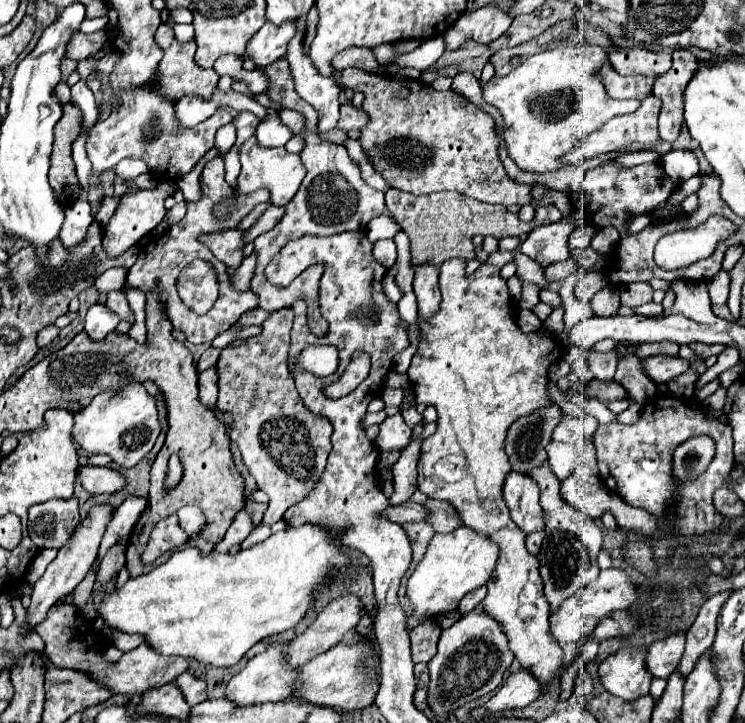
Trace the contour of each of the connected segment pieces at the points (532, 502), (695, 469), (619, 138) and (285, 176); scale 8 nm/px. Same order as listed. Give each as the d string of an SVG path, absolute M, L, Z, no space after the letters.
M511 471L502 494L512 520L524 533L544 529L544 513L538 503L540 490L528 474Z
M692 437L674 453L674 477L680 481L694 479L706 471L714 457L714 441L710 437Z
M652 95L652 97L646 97L642 101L642 105L630 113L630 115L622 115L622 117L614 117L612 121L608 121L606 125L602 125L602 129L598 129L596 133L592 133L590 137L582 139L570 153L566 153L566 157L562 157L562 163L564 165L582 165L584 161L588 159L594 159L594 157L600 157L604 153L612 153L612 151L620 151L622 147L628 147L630 143L634 141L640 141L644 145L652 145L656 143L660 137L658 137L658 113L660 113L660 107L662 107L662 101Z
M254 135L240 145L238 153L240 153L240 163L242 163L242 173L240 173L240 193L242 195L248 195L258 189L268 189L270 203L278 205L278 207L282 207L296 195L296 191L306 175L300 155L292 155L284 147L274 147L274 149L262 147L262 145L258 145Z

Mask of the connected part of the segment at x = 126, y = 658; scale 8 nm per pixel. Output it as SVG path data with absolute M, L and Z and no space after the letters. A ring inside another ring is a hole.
M58 605L52 607L46 621L36 627L36 633L42 637L46 643L46 655L52 659L56 667L68 667L74 671L84 671L88 673L98 685L110 689L114 695L142 695L148 689L158 689L160 685L170 683L174 677L184 673L192 659L182 659L182 657L164 657L152 651L148 645L140 645L120 657L118 663L106 661L102 657L102 647L98 645L96 635L90 633L90 623L72 605Z

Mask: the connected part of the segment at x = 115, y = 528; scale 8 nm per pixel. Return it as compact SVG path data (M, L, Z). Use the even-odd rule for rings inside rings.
M130 497L130 499L126 499L126 501L118 507L118 511L114 513L114 517L112 517L112 521L110 521L110 525L108 525L106 533L104 533L104 537L102 537L100 553L98 553L100 559L104 557L104 553L106 553L112 545L116 545L120 539L126 539L126 537L128 537L128 533L132 531L134 523L136 523L138 517L140 517L140 513L144 511L144 507L146 507L146 499L144 499L144 497Z

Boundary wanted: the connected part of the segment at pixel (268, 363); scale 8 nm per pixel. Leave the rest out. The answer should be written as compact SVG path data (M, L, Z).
M290 307L274 311L264 323L262 331L250 339L246 339L240 347L234 349L224 349L218 357L218 409L222 413L232 413L232 423L228 429L230 439L238 445L242 453L242 461L248 467L250 475L256 479L258 487L268 493L270 503L262 521L257 527L271 527L280 521L286 513L286 509L300 499L304 499L318 479L322 477L322 471L326 467L328 453L332 449L330 445L330 435L332 435L332 425L324 417L314 417L304 405L302 399L298 397L298 391L294 387L294 379L286 367L286 355L290 347L290 329L292 329L292 319L294 313Z

